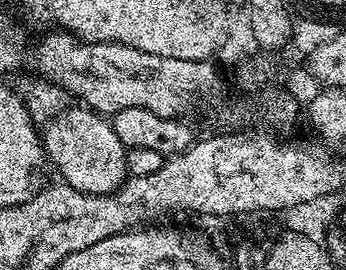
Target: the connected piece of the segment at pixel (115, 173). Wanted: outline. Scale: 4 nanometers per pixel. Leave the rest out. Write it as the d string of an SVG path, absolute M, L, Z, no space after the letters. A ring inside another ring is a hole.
M75 104L46 123L42 129L43 153L46 161L59 169L58 177L77 192L112 194L127 181L128 147L117 136L114 125L104 115L82 104Z

